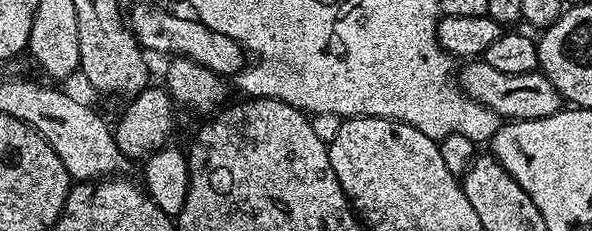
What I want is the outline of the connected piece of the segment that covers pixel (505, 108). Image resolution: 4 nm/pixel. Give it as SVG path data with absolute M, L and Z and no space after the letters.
M468 61L459 68L458 82L460 88L475 103L481 103L504 121L517 119L545 119L562 110L562 100L558 89L539 70L530 73L498 73L491 65L483 61Z

